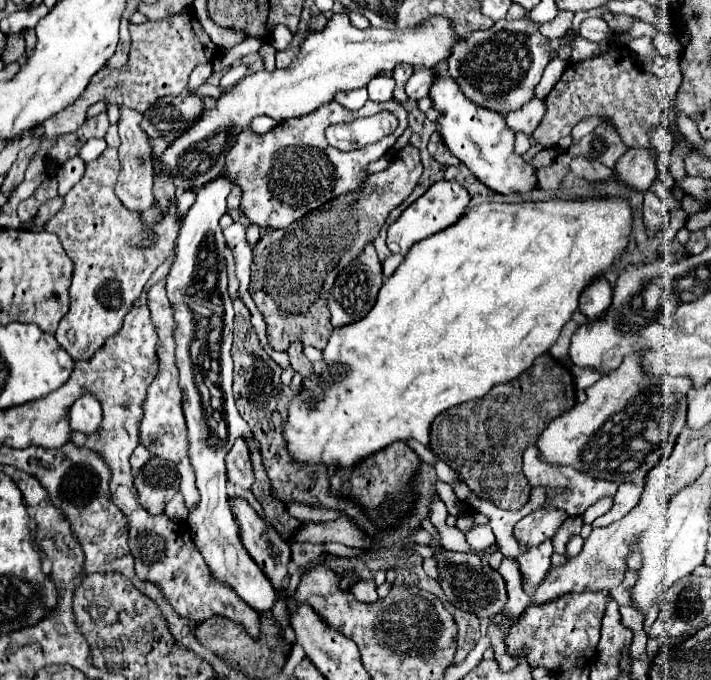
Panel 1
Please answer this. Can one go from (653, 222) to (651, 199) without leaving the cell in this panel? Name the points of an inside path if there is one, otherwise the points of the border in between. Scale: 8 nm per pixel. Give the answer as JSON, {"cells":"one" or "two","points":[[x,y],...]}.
{"cells":"one","points":[[647,210]]}

